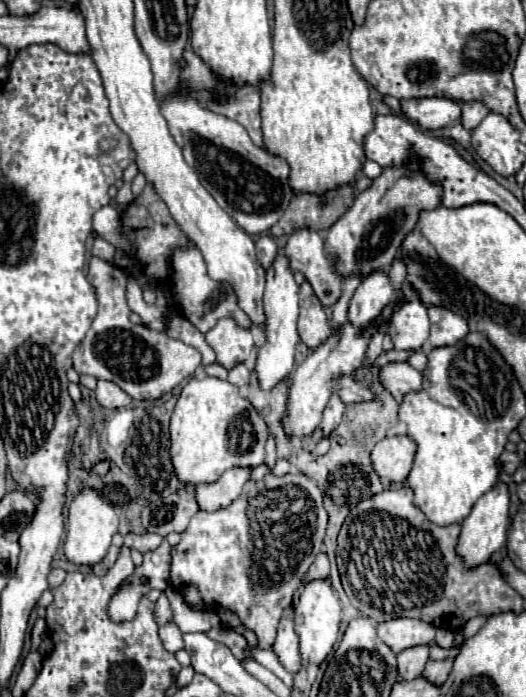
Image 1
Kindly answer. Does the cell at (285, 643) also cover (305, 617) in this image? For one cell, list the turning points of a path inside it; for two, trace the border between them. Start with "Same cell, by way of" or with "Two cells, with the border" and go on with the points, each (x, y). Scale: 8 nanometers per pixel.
Two cells, with the border (299, 591), (294, 621), (295, 630), (298, 632), (299, 637), (301, 662), (304, 665)

